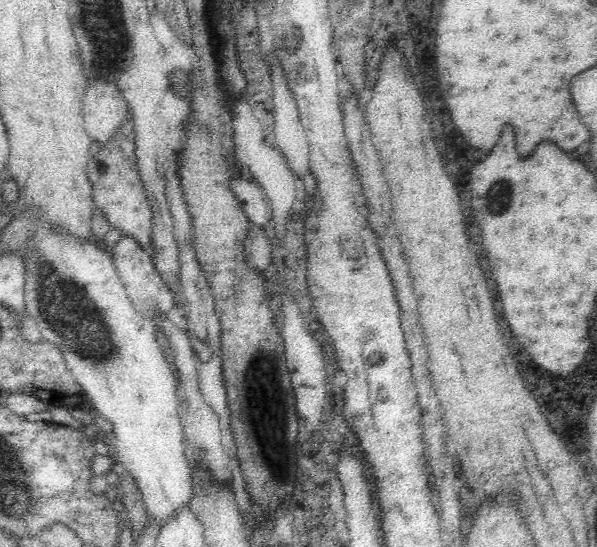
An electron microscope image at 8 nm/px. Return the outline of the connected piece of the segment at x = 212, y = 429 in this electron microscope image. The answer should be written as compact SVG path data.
M165 314L155 318L153 322L168 337L170 347L172 347L174 353L175 366L178 369L178 373L180 373L176 392L180 424L183 426L184 433L184 452L187 456L189 467L193 470L195 465L202 465L202 467L212 471L214 479L232 483L231 470L228 466L230 457L227 456L227 452L223 449L219 416L211 410L211 406L203 400L203 396L199 391L198 375L197 370L195 370L197 359L193 358L193 346L191 346L189 341L190 336L185 329L178 329L175 325L172 325Z

